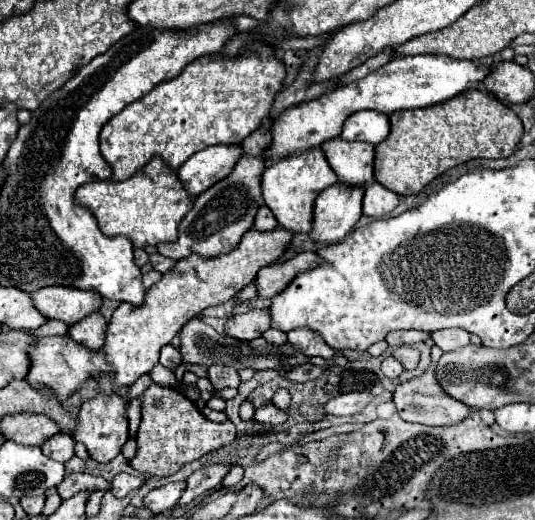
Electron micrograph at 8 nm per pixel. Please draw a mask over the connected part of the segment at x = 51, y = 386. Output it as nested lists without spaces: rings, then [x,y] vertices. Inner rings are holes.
[[[45,336],[27,350],[31,356],[31,366],[27,372],[25,382],[35,386],[35,390],[41,390],[41,394],[47,394],[47,398],[55,398],[57,402],[65,402],[73,392],[81,390],[89,378],[99,378],[99,374],[113,373],[114,368],[105,362],[103,350],[87,350],[85,346],[79,346],[71,336]]]

